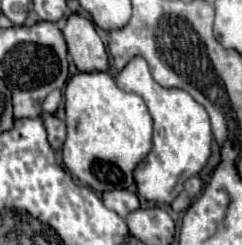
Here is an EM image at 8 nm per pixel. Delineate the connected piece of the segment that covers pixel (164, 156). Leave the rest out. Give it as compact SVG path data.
M134 57L116 77L116 85L122 91L136 93L144 99L152 119L154 119L154 147L150 155L136 167L134 179L138 185L138 195L154 203L172 203L176 195L182 193L182 185L188 177L200 173L210 157L212 129L206 109L192 99L184 89L164 89L158 85L148 69L144 57Z

